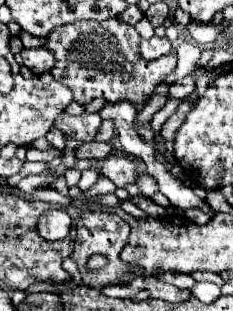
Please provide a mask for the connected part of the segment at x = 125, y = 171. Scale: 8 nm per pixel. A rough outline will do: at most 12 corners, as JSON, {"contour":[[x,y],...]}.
{"contour":[[110,154],[103,161],[104,176],[118,188],[138,180],[128,156]]}

